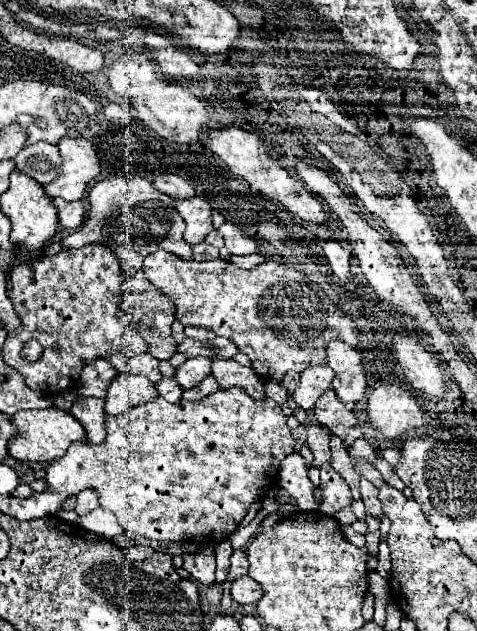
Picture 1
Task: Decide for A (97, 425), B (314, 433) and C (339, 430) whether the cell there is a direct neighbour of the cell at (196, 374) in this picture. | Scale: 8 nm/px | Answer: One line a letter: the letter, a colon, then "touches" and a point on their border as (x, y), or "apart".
A: apart
B: apart
C: apart

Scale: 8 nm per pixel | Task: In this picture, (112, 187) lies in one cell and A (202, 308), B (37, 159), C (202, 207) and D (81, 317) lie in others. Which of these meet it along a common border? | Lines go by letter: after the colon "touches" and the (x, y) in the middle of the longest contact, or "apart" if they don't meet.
A: touches (167, 251)
B: apart
C: touches (184, 223)
D: touches (101, 245)

